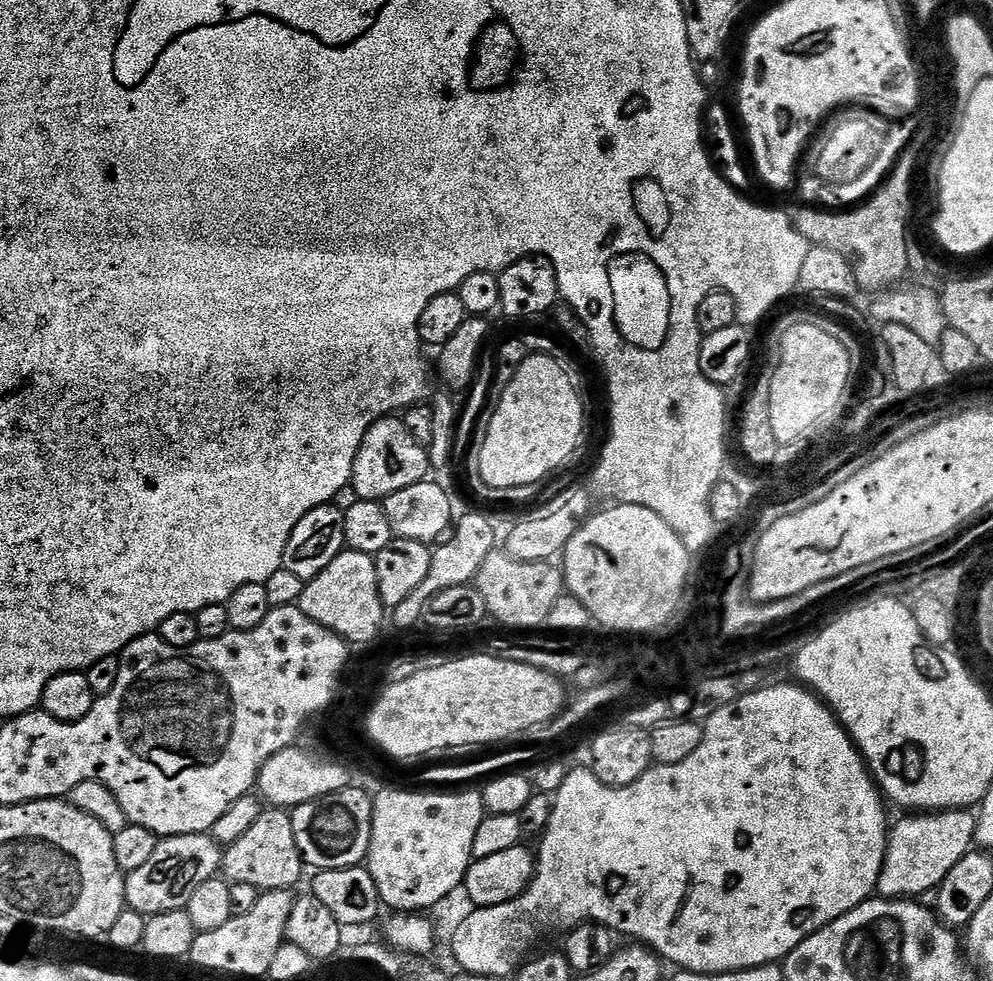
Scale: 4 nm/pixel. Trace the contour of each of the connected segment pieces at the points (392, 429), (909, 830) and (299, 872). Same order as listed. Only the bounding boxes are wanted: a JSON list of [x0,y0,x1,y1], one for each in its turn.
[[351,414,430,502],[877,809,977,899],[222,807,306,892]]

